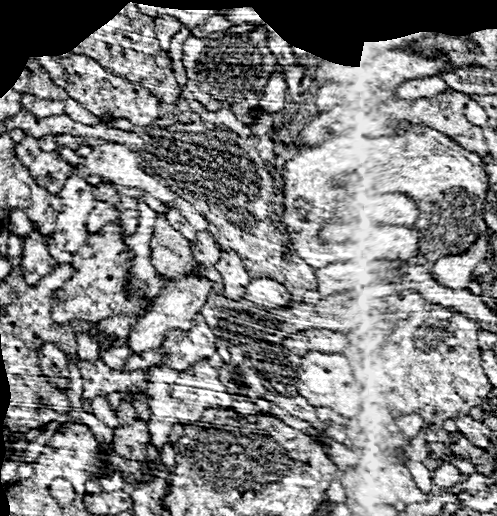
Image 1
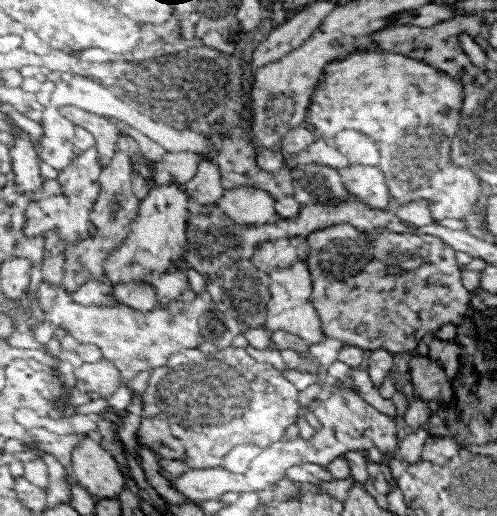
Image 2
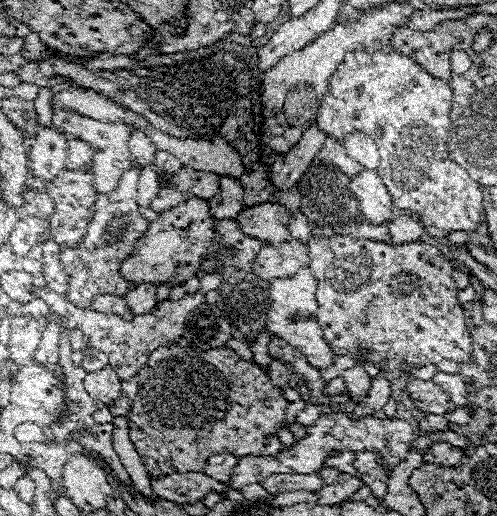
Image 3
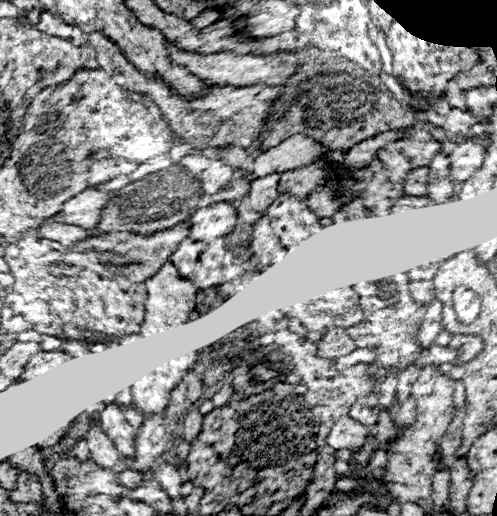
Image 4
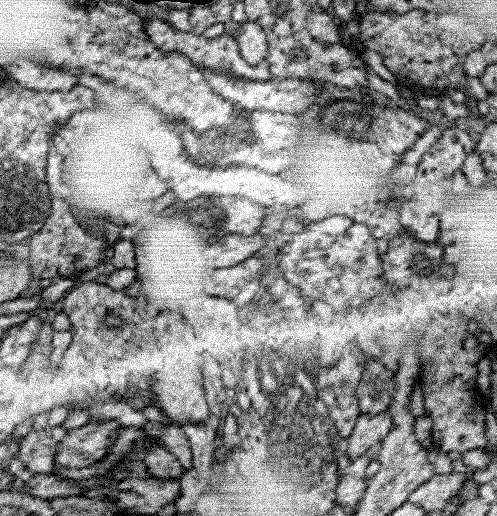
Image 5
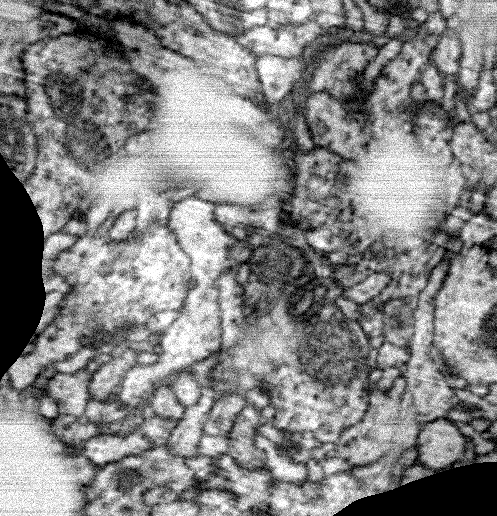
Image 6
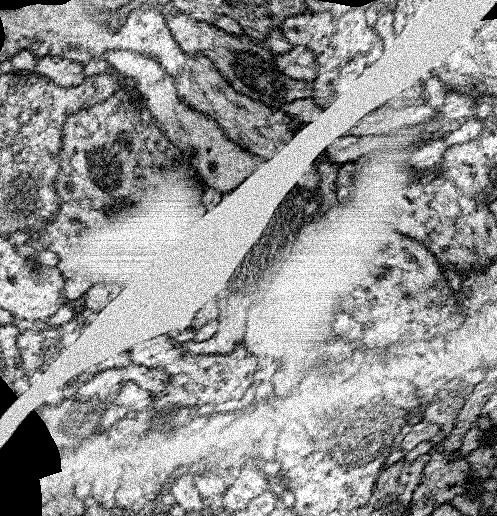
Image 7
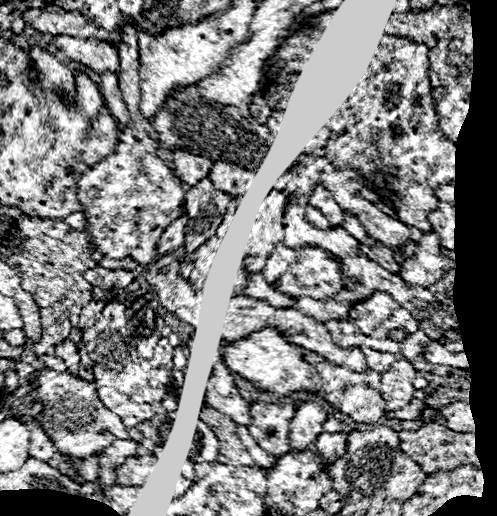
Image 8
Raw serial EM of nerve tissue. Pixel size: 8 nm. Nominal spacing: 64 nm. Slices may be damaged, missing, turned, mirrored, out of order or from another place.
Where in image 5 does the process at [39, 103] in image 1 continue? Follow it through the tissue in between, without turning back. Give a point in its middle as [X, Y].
[495, 77]

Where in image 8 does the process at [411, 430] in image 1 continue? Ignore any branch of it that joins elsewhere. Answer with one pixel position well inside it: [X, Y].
[309, 425]

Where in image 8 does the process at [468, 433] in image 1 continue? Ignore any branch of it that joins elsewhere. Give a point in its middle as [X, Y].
[397, 386]

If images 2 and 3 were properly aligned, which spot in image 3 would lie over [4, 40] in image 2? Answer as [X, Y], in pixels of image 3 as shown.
[9, 40]

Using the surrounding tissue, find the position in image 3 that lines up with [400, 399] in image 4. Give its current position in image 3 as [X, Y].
[64, 340]

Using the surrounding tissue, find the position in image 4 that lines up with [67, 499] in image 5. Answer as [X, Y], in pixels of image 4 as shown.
[31, 475]

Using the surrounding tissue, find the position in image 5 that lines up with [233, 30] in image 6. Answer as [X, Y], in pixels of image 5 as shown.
[234, 88]

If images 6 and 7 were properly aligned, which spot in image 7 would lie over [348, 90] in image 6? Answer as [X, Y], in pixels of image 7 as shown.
[417, 164]

